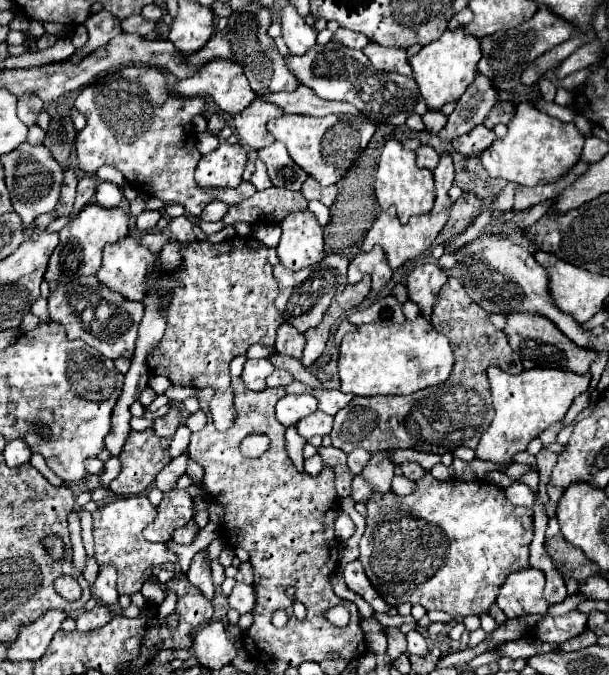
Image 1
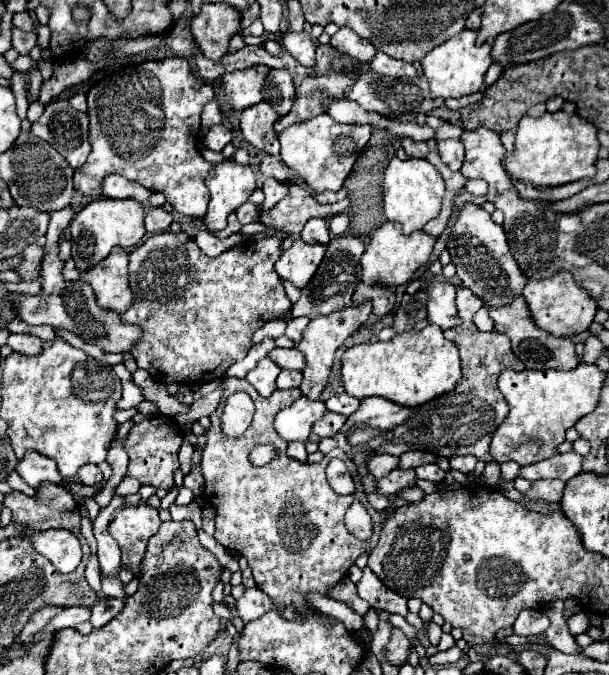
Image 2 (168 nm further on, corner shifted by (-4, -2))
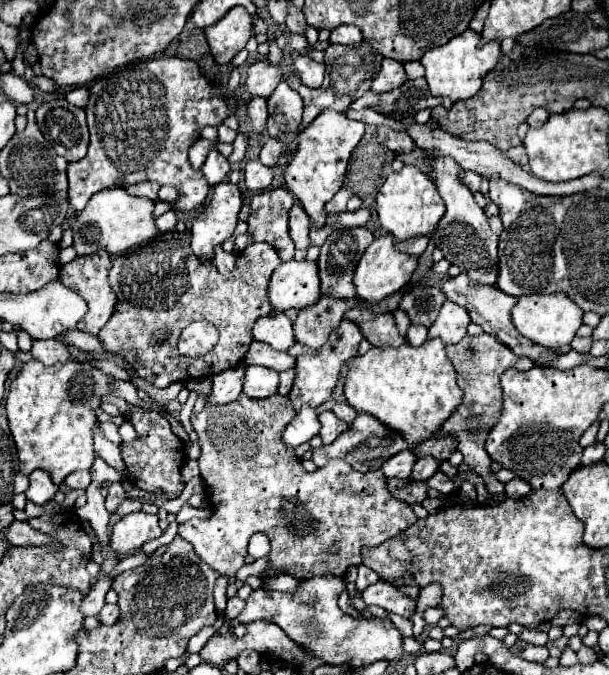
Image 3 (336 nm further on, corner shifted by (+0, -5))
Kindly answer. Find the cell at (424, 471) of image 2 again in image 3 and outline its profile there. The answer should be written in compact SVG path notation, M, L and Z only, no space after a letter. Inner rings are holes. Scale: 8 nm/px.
M436 472L430 480L426 480L426 484L428 484L430 488L446 494L446 496L450 496L450 494L454 494L454 492L458 490L458 486L454 484L454 480L450 480L444 472Z

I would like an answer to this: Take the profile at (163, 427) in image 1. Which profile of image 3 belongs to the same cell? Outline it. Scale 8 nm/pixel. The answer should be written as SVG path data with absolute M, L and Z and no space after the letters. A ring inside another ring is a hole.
M240 364L236 368L224 370L222 374L216 374L210 400L216 404L226 404L226 402L236 400L242 394L244 374L246 374L246 364Z

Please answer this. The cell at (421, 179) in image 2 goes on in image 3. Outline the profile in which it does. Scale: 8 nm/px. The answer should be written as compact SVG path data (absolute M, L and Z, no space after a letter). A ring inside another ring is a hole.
M404 166L400 172L390 174L376 196L376 210L384 230L388 230L396 240L408 240L416 236L430 236L444 214L444 202L434 188L430 176L426 176L416 166Z

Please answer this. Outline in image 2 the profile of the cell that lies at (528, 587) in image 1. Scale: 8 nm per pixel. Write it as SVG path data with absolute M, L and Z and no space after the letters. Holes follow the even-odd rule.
M580 611L580 613L570 617L570 635L572 637L576 637L580 633L586 633L588 627L590 627L590 619L588 619L586 611Z

